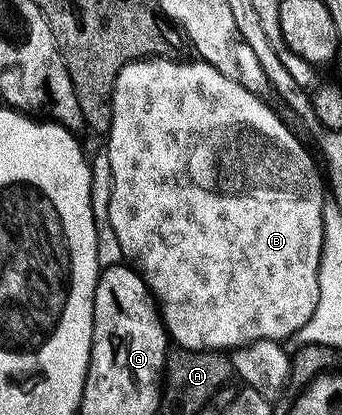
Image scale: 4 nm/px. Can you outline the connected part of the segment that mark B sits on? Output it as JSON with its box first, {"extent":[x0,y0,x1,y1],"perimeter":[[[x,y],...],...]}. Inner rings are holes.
{"extent":[106,58,326,354],"perimeter":[[[153,58],[132,61],[132,63],[125,66],[122,70],[122,74],[118,76],[118,82],[116,83],[116,89],[114,90],[114,98],[112,99],[112,131],[107,133],[106,136],[106,140],[108,140],[106,155],[110,158],[112,177],[114,178],[112,201],[110,202],[110,222],[114,222],[114,234],[118,234],[118,242],[122,242],[122,254],[124,255],[125,261],[140,273],[141,278],[146,282],[146,286],[150,289],[152,295],[155,296],[160,314],[164,317],[164,326],[168,329],[168,335],[177,345],[179,345],[179,347],[189,348],[195,352],[222,352],[228,354],[235,349],[245,348],[247,344],[257,344],[263,340],[274,340],[277,342],[288,340],[292,335],[298,334],[298,332],[310,322],[310,318],[314,317],[314,312],[318,309],[319,270],[323,258],[324,242],[323,218],[324,206],[326,203],[326,180],[322,175],[321,167],[319,170],[316,166],[317,157],[315,155],[312,157],[311,154],[308,153],[307,146],[304,145],[282,121],[280,121],[279,114],[271,108],[271,103],[269,103],[267,99],[260,99],[248,90],[243,89],[242,86],[236,82],[232,82],[226,78],[225,75],[220,74],[218,70],[210,64],[205,64],[203,62],[195,62],[196,64],[179,64],[178,61],[170,59],[171,58]],[[246,128],[260,128],[260,154],[258,154],[258,158],[260,158],[260,168],[256,168],[256,170],[250,168],[250,178],[244,178],[244,176],[246,176],[246,168],[244,168],[246,160],[244,160],[244,158],[248,156],[246,148],[244,148],[244,146],[242,146],[242,148],[240,148],[240,146],[232,148],[232,142],[236,142],[240,130],[246,130]],[[222,164],[228,166],[228,168],[226,168],[226,170],[230,170],[228,174],[222,172]]]}

